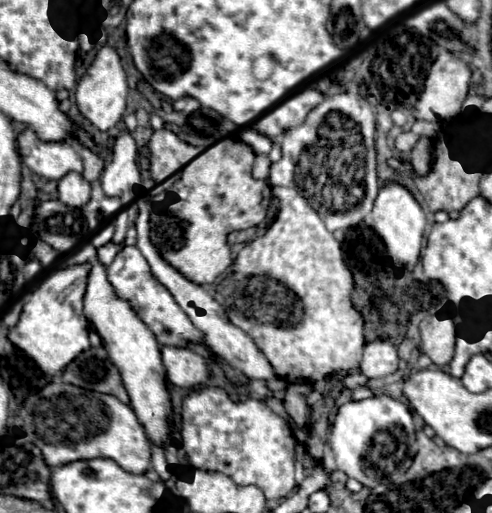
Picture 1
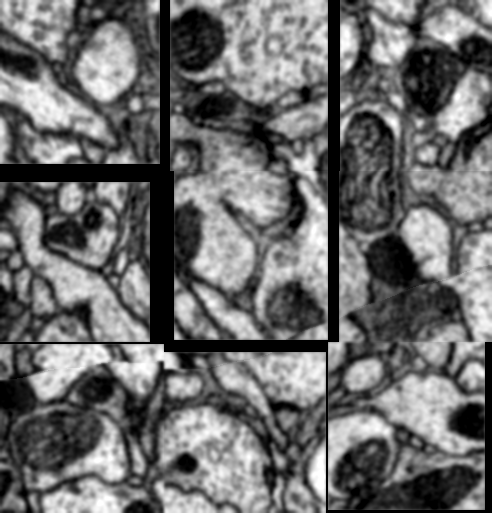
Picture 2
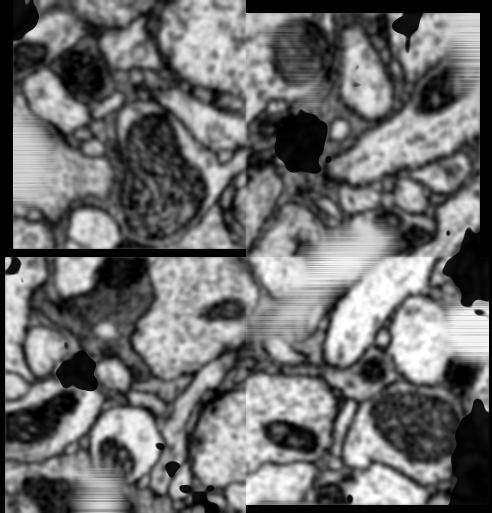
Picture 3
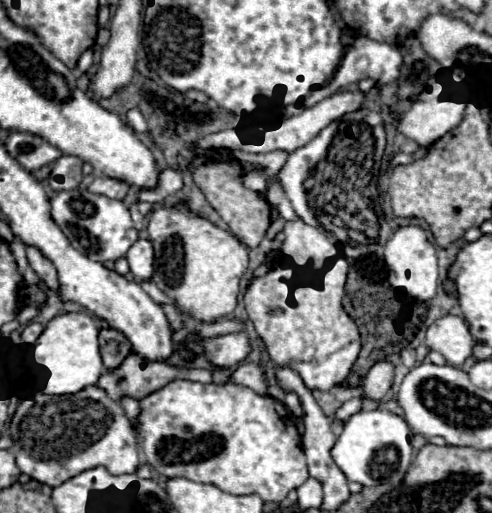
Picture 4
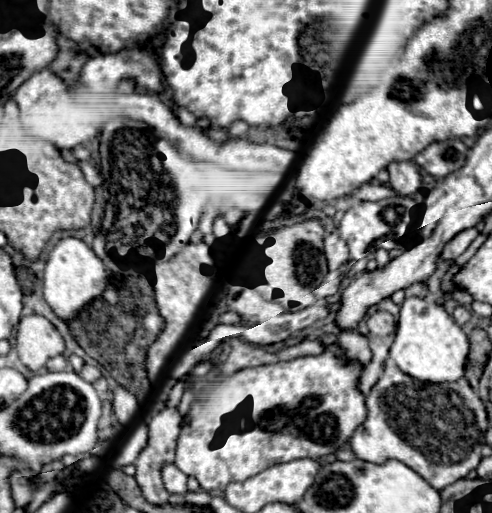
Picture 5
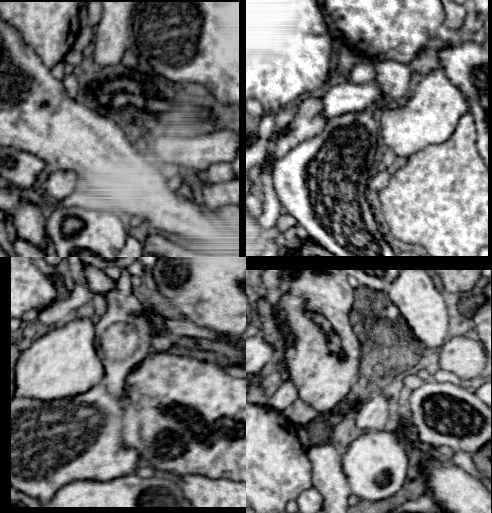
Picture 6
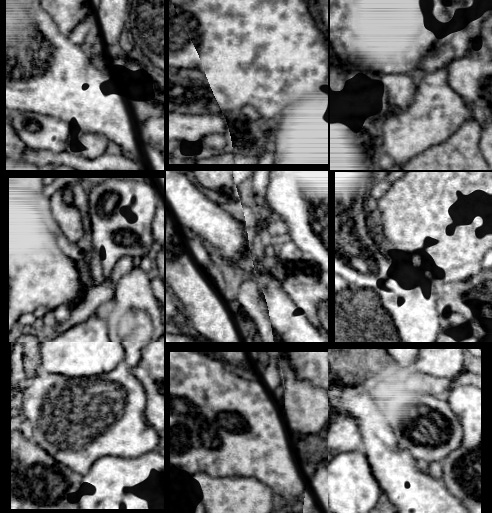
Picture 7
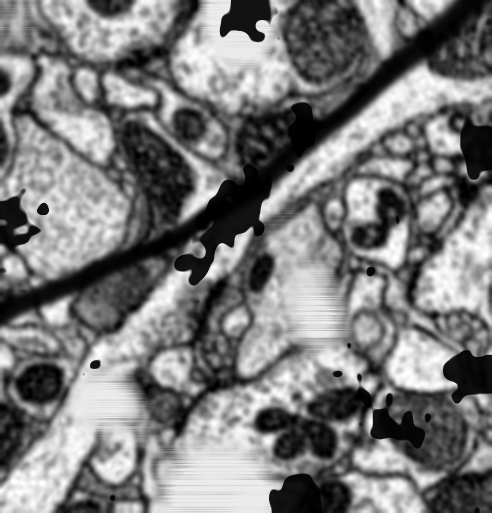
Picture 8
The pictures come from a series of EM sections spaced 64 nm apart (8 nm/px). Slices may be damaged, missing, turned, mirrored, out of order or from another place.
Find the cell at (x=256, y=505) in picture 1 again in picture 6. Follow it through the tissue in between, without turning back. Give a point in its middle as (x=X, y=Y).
(x=219, y=500)

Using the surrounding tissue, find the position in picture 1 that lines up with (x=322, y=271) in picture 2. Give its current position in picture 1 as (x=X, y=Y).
(x=292, y=268)

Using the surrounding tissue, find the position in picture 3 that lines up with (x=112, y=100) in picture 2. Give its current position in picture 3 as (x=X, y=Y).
(x=364, y=123)

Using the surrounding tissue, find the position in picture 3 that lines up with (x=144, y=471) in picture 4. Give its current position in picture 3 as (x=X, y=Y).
(x=336, y=461)

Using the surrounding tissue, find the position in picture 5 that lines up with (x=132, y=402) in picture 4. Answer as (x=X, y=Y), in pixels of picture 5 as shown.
(x=360, y=382)

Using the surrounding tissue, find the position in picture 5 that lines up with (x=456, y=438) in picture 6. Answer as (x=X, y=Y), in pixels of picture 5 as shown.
(x=53, y=441)

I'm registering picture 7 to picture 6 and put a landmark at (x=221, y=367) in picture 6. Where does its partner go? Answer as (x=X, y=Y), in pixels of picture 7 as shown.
(x=216, y=364)

